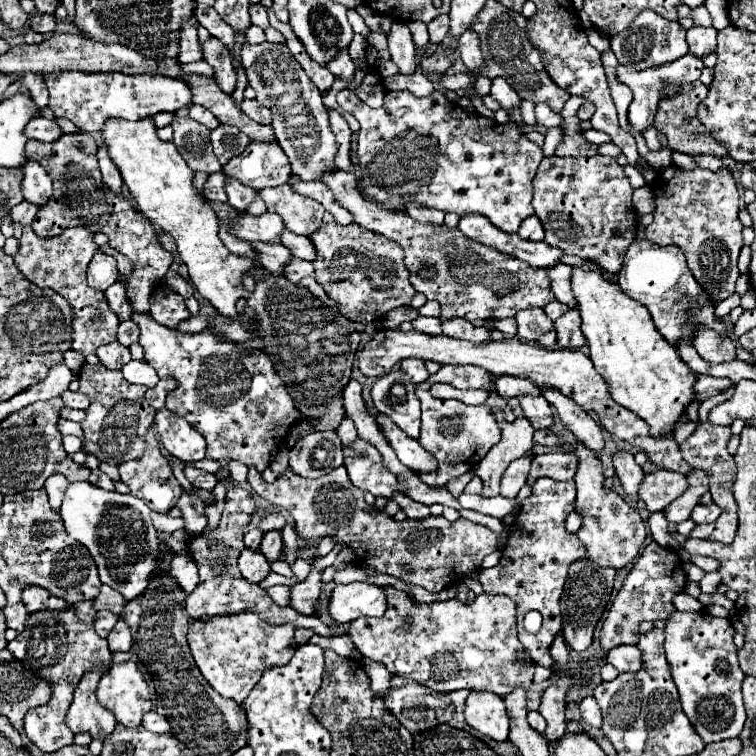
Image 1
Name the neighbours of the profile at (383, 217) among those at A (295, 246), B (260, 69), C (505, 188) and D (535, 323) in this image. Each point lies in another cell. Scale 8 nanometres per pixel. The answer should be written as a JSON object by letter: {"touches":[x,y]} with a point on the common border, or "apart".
{"A":"apart","B":{"touches":[327,173]},"C":{"touches":[374,199]},"D":{"touches":[528,308]}}

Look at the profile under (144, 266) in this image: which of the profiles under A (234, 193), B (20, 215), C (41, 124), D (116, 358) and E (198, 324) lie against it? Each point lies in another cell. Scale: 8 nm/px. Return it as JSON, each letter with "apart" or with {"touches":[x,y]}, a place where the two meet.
{"A":"apart","B":{"touches":[35,216]},"C":{"touches":[46,141]},"D":"apart","E":"apart"}

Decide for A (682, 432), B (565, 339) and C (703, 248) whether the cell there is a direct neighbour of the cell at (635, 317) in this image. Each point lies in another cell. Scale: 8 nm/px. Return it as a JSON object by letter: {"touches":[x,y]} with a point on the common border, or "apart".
{"A":{"touches":[677,424]},"B":{"touches":[581,325]},"C":"apart"}

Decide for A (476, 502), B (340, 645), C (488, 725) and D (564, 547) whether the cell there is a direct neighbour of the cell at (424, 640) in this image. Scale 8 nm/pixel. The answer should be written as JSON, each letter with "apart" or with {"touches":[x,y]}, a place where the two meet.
{"A":"apart","B":{"touches":[354,645]},"C":{"touches":[490,692]},"D":{"touches":[516,621]}}

